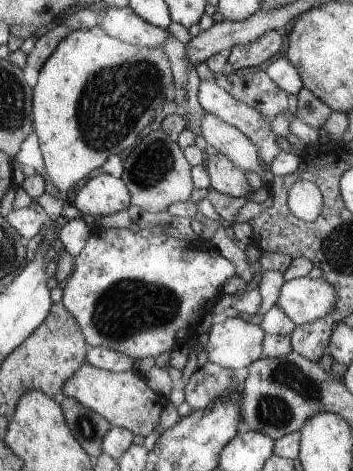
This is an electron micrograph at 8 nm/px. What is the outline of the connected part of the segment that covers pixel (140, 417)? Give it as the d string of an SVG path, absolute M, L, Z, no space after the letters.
M88 364L76 371L63 387L62 397L78 400L84 407L104 416L113 426L129 429L134 435L146 437L160 421L168 399L152 391L136 368L127 372L109 372Z

